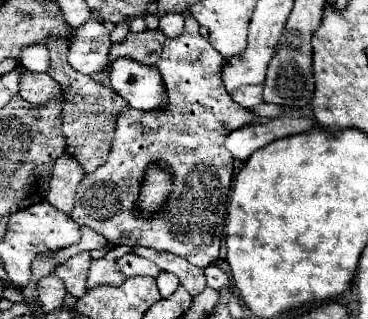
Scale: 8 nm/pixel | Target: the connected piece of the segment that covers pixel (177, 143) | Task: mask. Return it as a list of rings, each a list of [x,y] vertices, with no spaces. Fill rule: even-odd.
[[[185,16],[185,30],[181,32],[181,36],[166,39],[156,66],[159,68],[164,84],[167,85],[167,104],[157,110],[135,110],[131,106],[125,108],[119,114],[119,120],[115,126],[109,160],[103,166],[99,166],[95,172],[87,174],[77,188],[77,202],[71,212],[71,218],[77,224],[85,224],[93,228],[95,232],[103,234],[111,244],[127,244],[127,246],[117,246],[109,250],[103,258],[91,262],[87,288],[95,288],[101,284],[119,286],[125,278],[119,272],[115,260],[127,252],[133,252],[131,246],[147,246],[153,250],[163,250],[163,252],[183,256],[197,268],[207,268],[219,258],[219,244],[221,244],[223,226],[227,220],[225,214],[227,214],[227,200],[229,200],[231,178],[233,178],[233,156],[227,152],[223,142],[231,130],[253,124],[257,116],[253,110],[247,110],[235,104],[233,98],[229,96],[221,80],[225,58],[219,56],[219,52],[211,48],[209,40],[201,36],[200,25],[193,16]],[[155,162],[167,164],[171,168],[175,184],[173,184],[173,192],[167,204],[153,218],[143,220],[137,208],[139,186],[141,186],[147,166]]]

